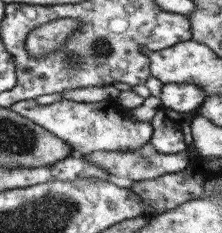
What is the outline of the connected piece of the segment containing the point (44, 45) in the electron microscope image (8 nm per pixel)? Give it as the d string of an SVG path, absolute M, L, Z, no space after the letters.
M57 19L46 22L44 25L33 29L25 41L25 48L32 59L48 59L52 52L63 46L63 43L83 23L77 19Z

